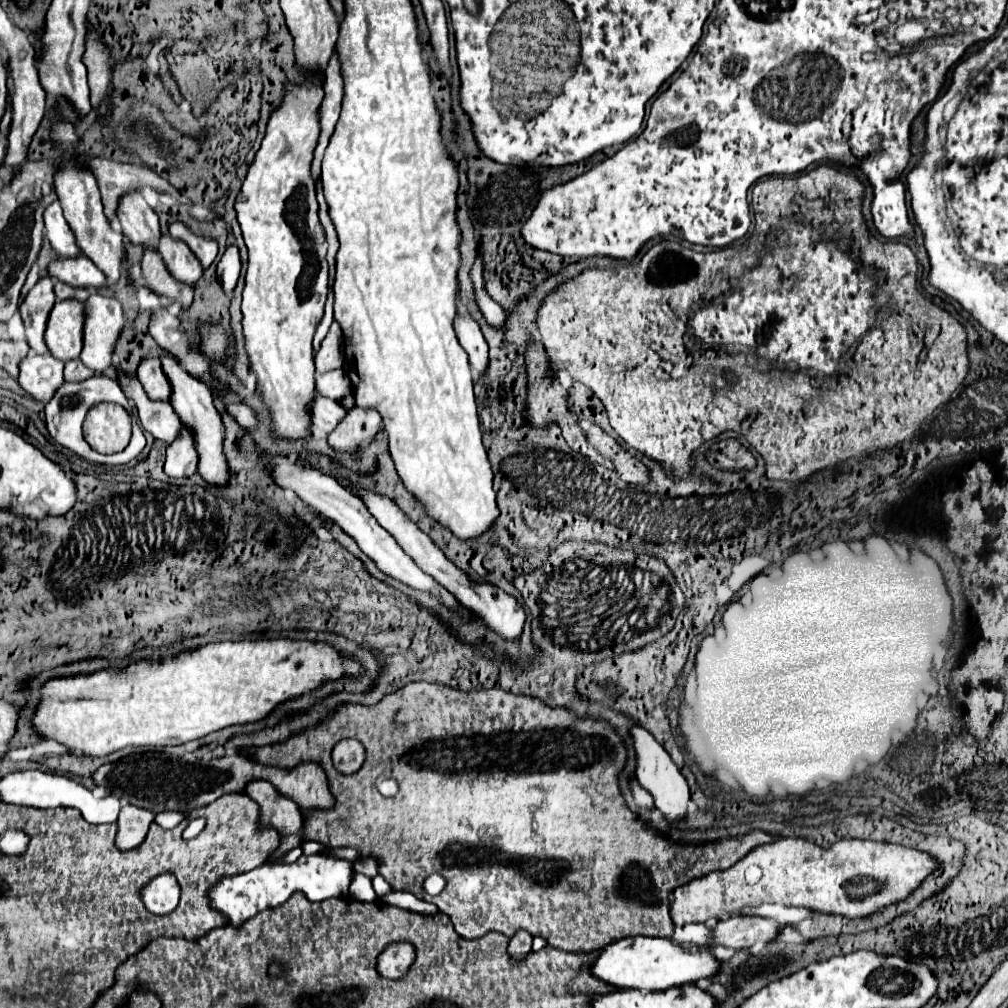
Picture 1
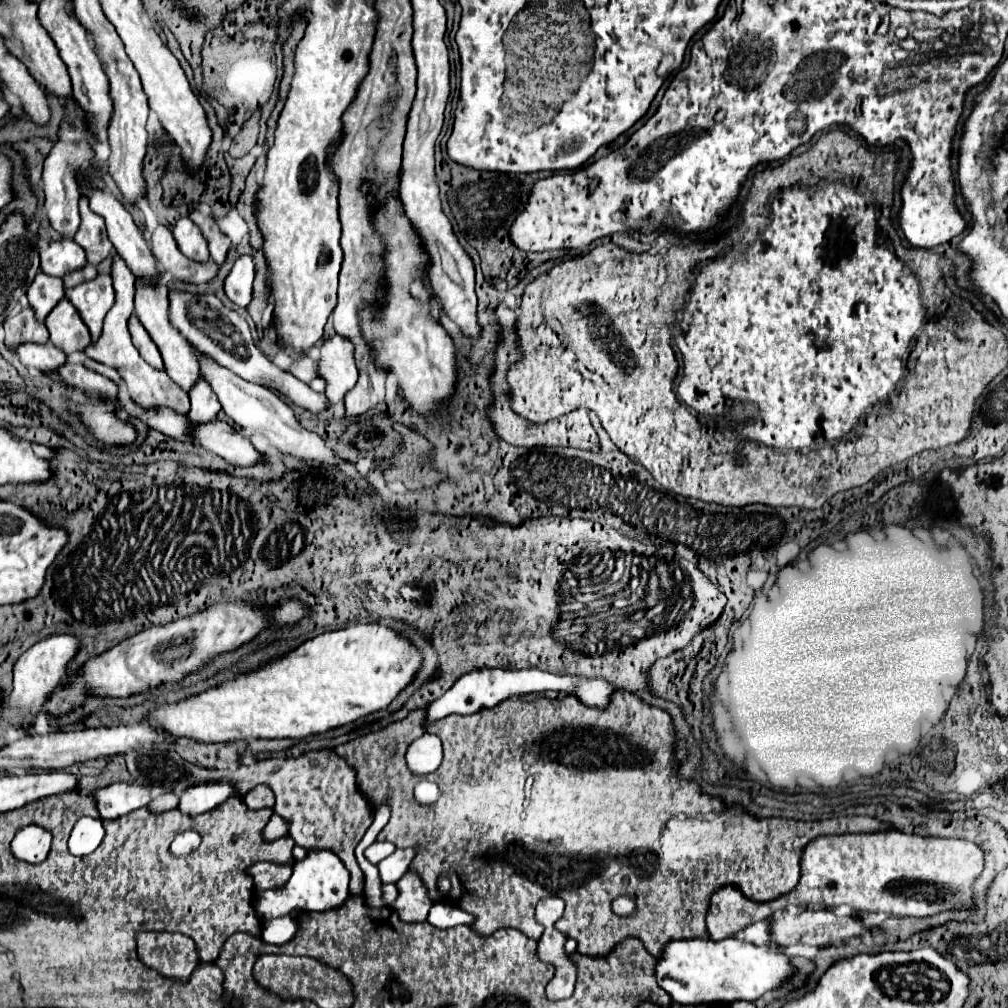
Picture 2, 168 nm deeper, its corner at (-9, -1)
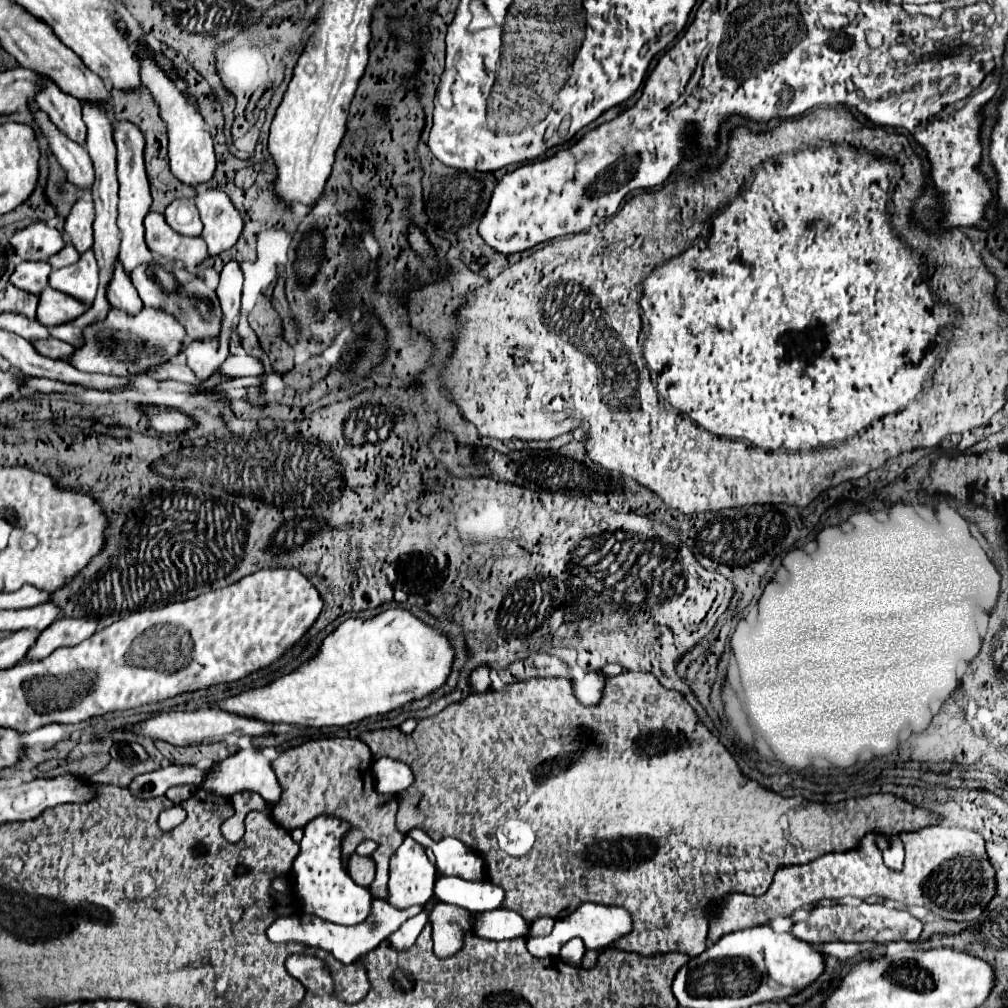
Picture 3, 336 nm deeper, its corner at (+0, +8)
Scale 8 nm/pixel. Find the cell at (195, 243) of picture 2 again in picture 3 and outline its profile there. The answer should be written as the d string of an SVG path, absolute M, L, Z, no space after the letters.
M174 199L164 211L166 223L180 235L196 237L202 233L202 221L194 199Z

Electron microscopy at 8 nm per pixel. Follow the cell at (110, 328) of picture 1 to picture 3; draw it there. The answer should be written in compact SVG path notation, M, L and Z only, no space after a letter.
M90 249L82 253L74 265L52 271L48 285L52 289L74 295L76 299L86 299L86 303L90 303L94 301L98 291L96 277L98 277L98 263L94 259L94 251Z

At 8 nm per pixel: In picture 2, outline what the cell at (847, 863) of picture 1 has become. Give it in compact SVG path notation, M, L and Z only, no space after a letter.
M885 830L815 838L803 848L799 866L799 884L767 904L747 900L733 884L719 888L707 912L709 938L723 940L751 922L767 920L787 904L821 904L827 908L847 904L855 910L883 912L897 918L931 916L941 910L953 910L969 904L971 882L983 870L983 852L969 840L923 838L899 830Z

